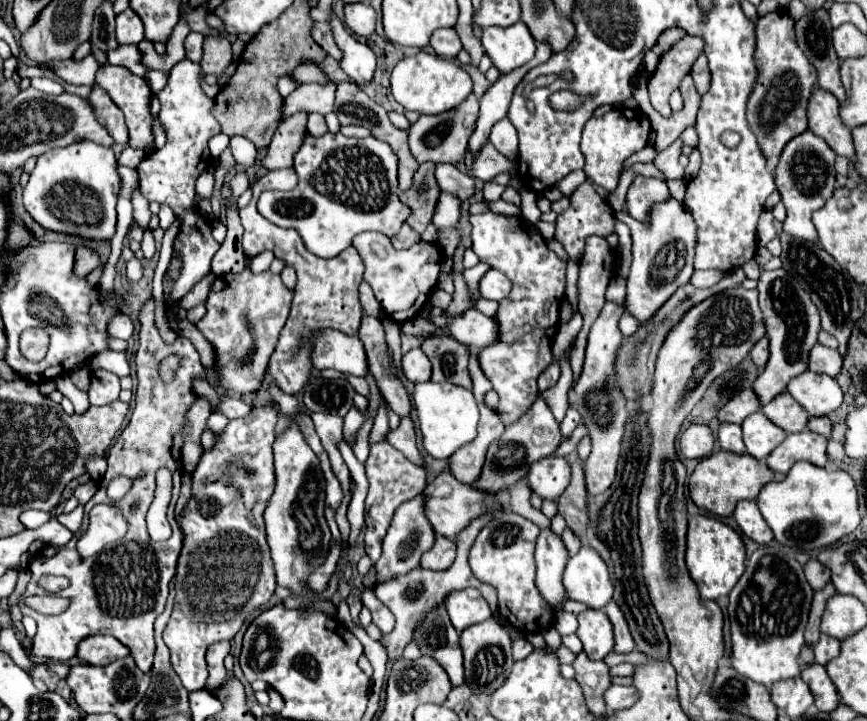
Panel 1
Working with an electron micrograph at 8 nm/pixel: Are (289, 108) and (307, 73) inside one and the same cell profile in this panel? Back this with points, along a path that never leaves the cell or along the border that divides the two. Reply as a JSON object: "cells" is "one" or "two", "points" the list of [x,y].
{"cells":"two","points":[[297,85],[304,85],[308,83],[320,83],[321,85],[326,85],[326,83],[330,81]]}

